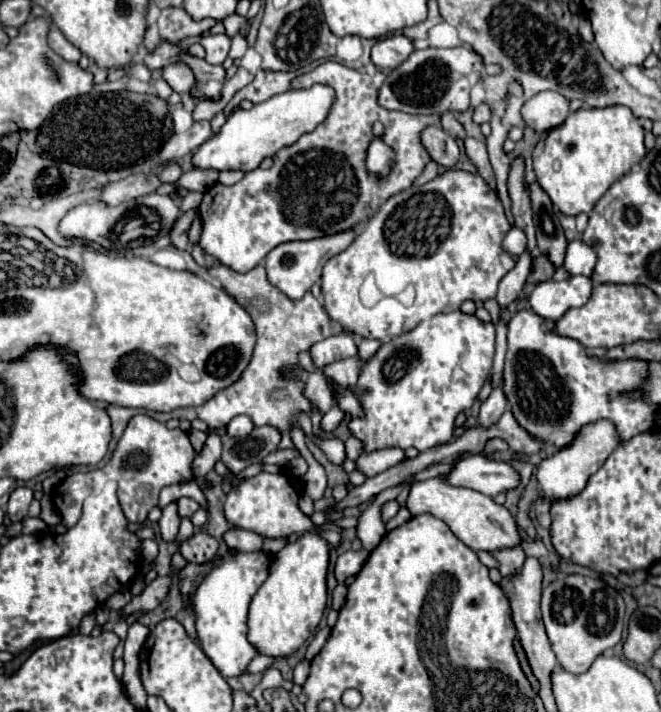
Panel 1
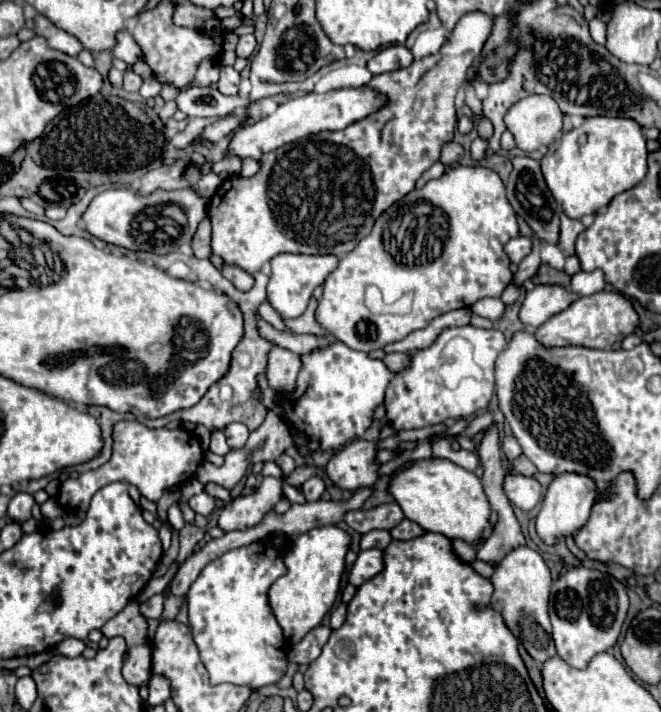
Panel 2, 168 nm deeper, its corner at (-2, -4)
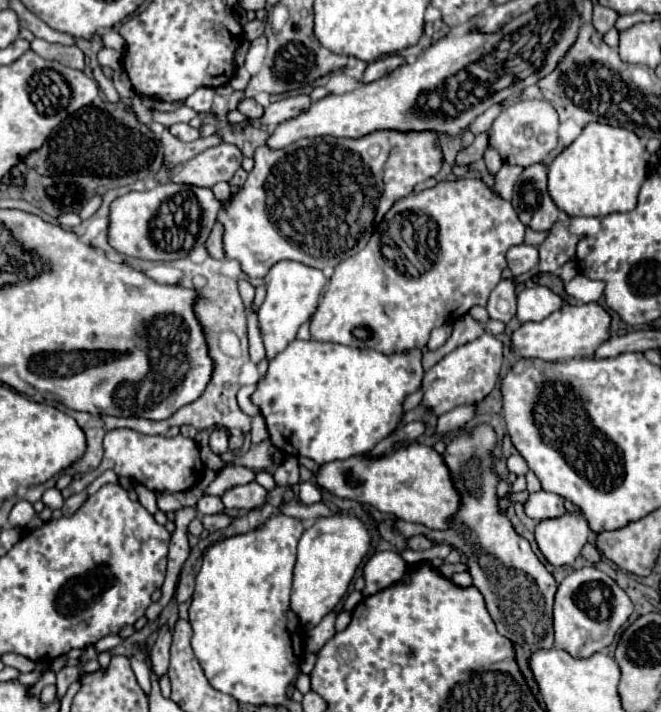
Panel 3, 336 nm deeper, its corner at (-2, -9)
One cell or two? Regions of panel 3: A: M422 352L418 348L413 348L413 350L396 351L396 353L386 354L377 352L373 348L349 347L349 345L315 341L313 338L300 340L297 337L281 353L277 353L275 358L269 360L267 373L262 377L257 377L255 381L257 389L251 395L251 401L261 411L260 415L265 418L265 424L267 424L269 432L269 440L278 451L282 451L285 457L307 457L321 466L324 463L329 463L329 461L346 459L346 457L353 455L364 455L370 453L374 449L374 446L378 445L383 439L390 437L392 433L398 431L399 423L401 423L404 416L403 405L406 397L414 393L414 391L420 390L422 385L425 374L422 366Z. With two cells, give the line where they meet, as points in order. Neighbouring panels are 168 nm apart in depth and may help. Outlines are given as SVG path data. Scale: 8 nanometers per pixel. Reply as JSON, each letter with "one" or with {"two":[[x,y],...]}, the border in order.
{"A":"one"}

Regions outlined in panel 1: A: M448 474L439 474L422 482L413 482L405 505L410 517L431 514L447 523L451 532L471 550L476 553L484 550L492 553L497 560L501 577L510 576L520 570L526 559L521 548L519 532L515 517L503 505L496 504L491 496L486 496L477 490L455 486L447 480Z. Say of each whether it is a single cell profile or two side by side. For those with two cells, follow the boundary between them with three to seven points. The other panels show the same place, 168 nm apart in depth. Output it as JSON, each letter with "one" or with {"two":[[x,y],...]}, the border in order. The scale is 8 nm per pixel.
{"A":{"two":[[519,543],[496,548],[491,552]]}}

